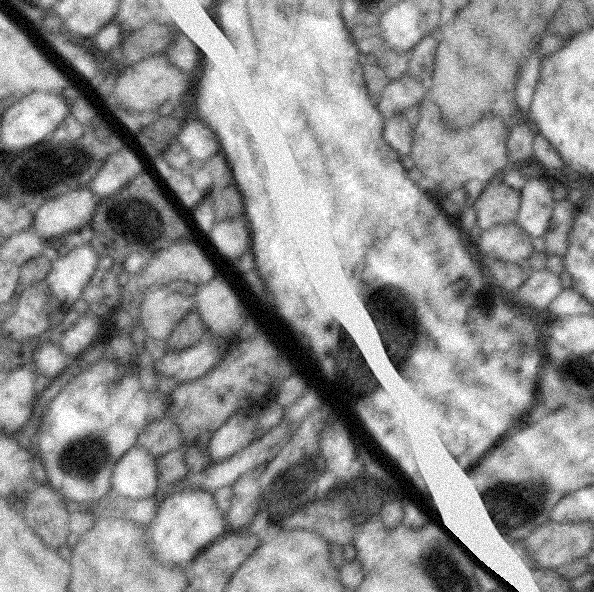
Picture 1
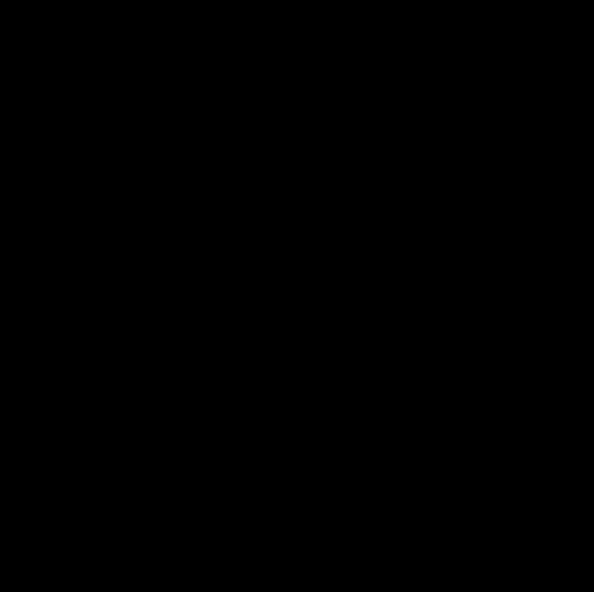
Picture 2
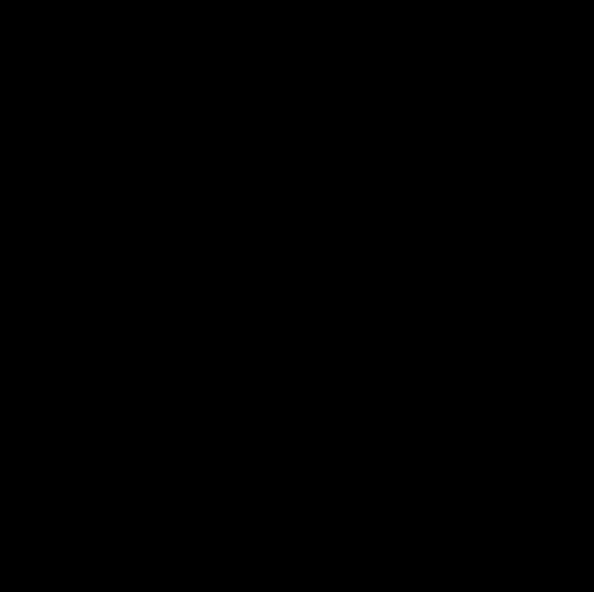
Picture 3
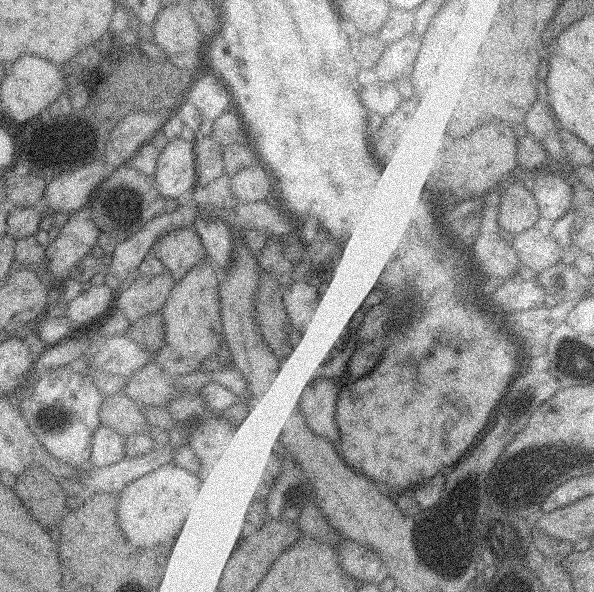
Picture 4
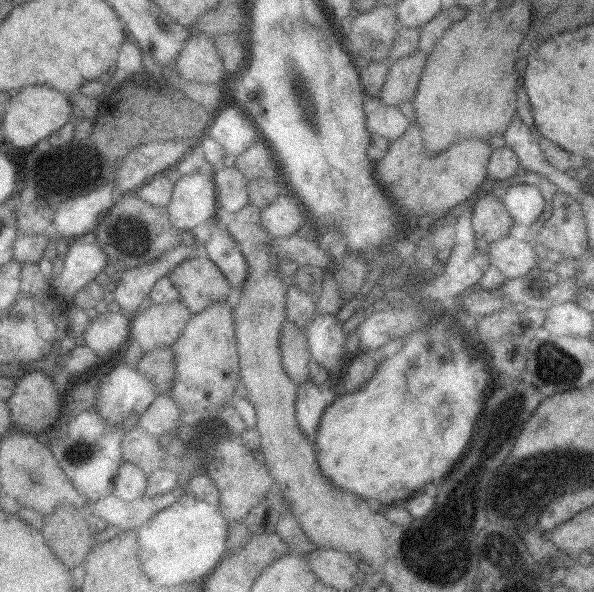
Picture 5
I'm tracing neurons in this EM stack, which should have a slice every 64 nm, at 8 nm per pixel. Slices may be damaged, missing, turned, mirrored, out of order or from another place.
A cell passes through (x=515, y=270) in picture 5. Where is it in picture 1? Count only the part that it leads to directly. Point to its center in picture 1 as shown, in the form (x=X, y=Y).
(x=508, y=242)

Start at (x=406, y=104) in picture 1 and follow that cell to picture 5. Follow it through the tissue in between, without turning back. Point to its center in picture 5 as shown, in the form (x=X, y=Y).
(x=406, y=75)

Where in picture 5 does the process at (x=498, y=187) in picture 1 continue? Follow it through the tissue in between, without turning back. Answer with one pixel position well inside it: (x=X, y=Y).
(x=491, y=222)

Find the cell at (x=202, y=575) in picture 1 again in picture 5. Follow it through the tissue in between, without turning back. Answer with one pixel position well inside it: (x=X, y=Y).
(x=237, y=575)

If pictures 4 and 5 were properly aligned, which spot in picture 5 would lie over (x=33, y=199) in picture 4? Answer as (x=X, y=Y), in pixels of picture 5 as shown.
(x=34, y=228)

